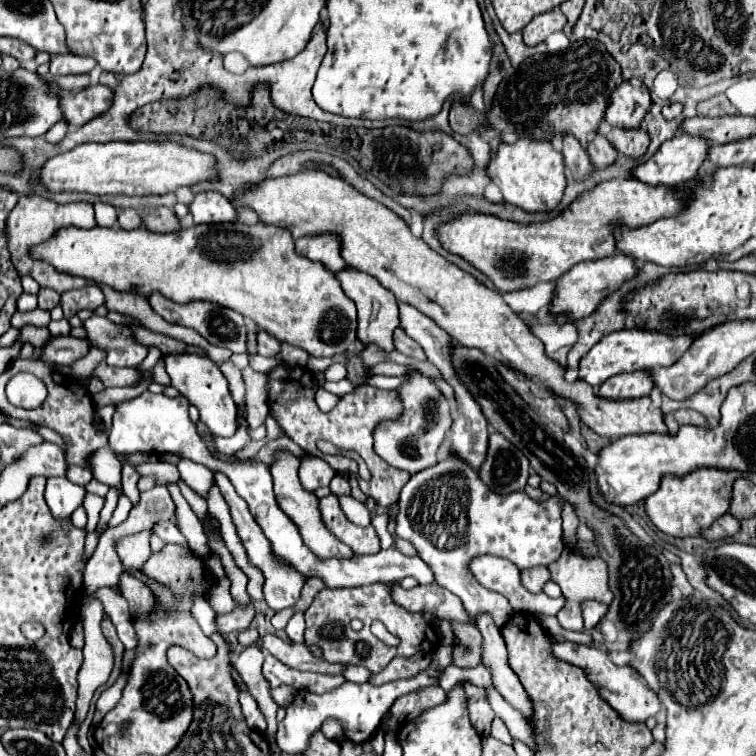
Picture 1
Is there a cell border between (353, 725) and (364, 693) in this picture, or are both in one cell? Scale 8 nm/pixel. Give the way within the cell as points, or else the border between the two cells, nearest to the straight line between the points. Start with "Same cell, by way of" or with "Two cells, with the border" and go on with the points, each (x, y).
Same cell, by way of (353, 720)

